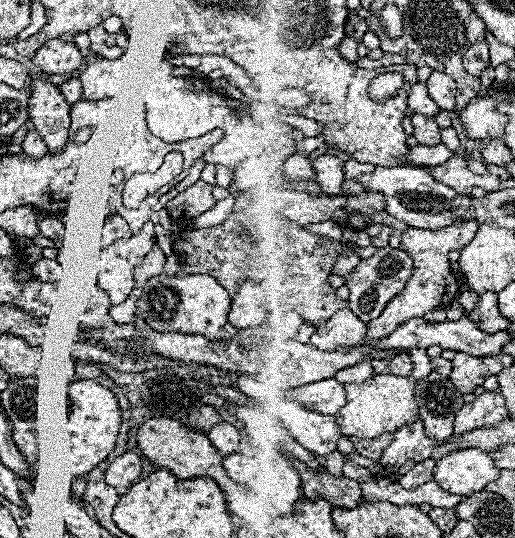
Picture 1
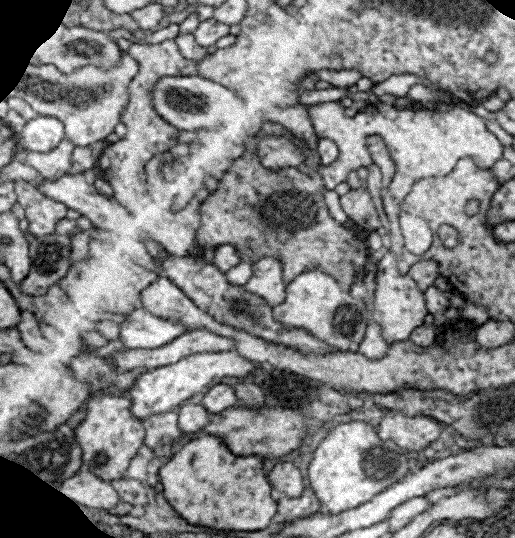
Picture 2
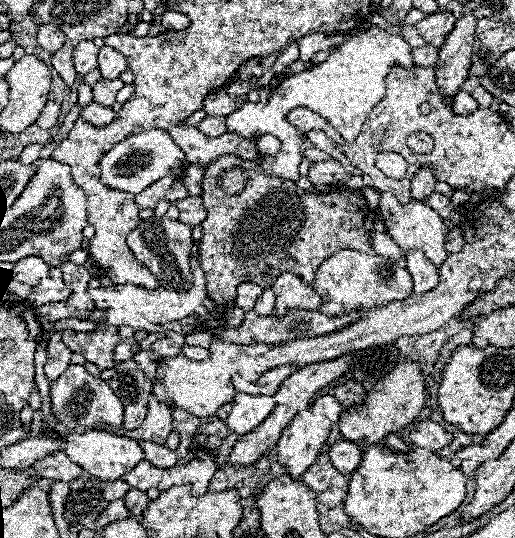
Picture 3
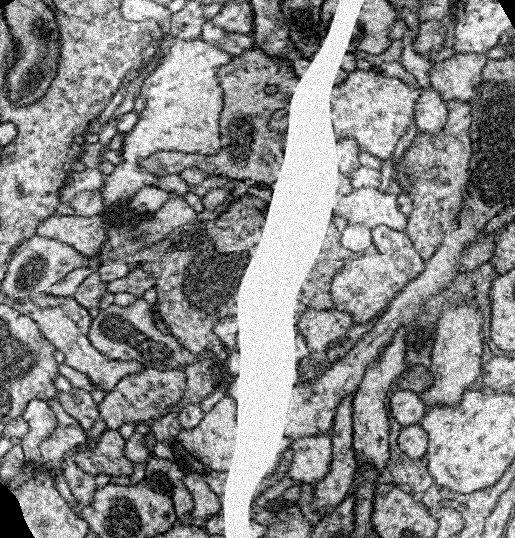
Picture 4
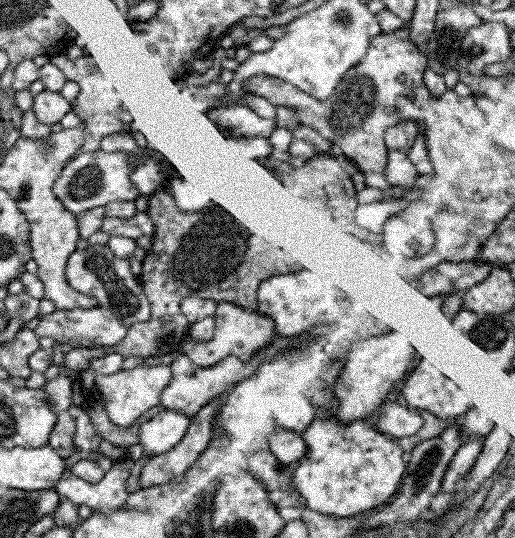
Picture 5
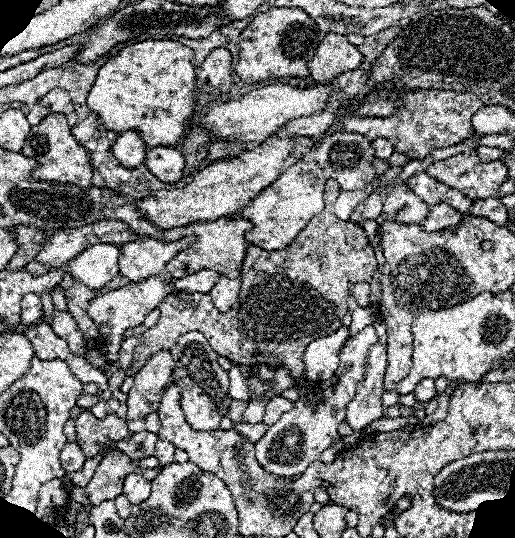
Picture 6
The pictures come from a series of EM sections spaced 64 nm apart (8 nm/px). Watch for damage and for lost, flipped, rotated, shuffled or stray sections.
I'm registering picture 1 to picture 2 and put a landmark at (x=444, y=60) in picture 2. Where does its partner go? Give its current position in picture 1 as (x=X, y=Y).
(x=213, y=32)

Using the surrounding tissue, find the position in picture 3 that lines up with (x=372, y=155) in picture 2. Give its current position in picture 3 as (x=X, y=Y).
(x=310, y=124)

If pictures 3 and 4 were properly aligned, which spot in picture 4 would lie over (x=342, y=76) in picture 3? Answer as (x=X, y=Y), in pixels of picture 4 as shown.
(x=175, y=103)

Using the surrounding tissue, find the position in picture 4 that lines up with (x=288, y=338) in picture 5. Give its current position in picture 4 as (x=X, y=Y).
(x=373, y=326)

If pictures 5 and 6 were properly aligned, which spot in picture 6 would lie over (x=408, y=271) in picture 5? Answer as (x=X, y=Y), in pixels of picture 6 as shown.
(x=308, y=143)

